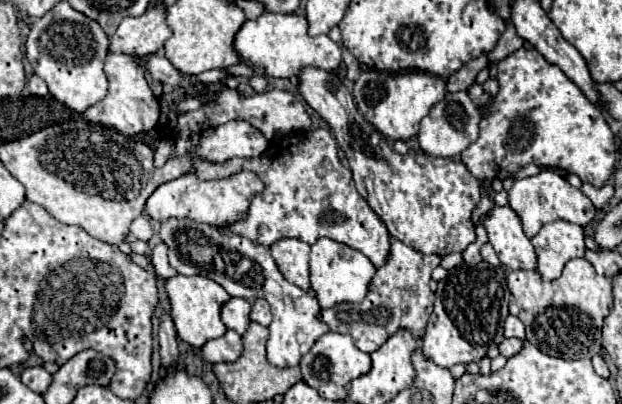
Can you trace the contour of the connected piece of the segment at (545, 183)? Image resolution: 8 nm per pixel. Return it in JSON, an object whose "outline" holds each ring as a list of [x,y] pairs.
{"outline":[[[548,168],[540,170],[540,174],[536,176],[516,180],[514,186],[508,190],[508,200],[510,200],[512,210],[520,216],[528,238],[536,236],[544,224],[554,222],[554,220],[568,220],[578,226],[586,226],[596,216],[596,208],[590,202],[590,198],[584,196],[582,190],[570,186],[562,174],[558,174],[556,170],[548,170]]]}

